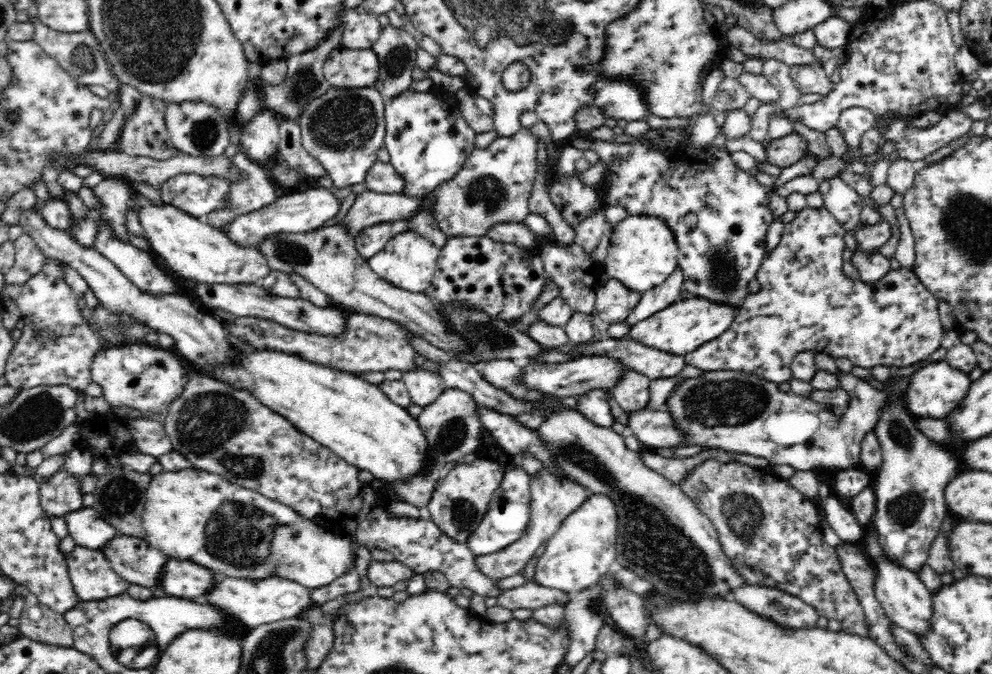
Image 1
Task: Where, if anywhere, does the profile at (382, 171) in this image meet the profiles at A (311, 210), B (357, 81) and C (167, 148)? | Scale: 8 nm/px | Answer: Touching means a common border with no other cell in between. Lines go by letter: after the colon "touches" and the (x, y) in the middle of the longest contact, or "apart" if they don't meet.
A: apart
B: apart
C: apart

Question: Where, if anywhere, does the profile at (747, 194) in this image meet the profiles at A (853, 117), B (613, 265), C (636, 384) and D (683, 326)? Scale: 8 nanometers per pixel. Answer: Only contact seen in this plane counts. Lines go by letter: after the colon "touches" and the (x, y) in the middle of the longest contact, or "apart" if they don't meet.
A: apart
B: touches (668, 226)
C: apart
D: touches (718, 301)

